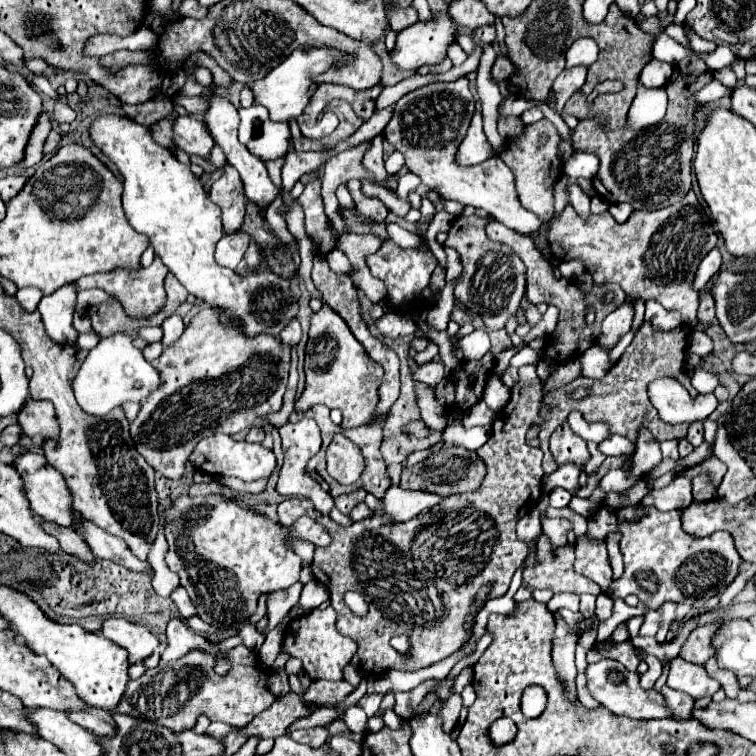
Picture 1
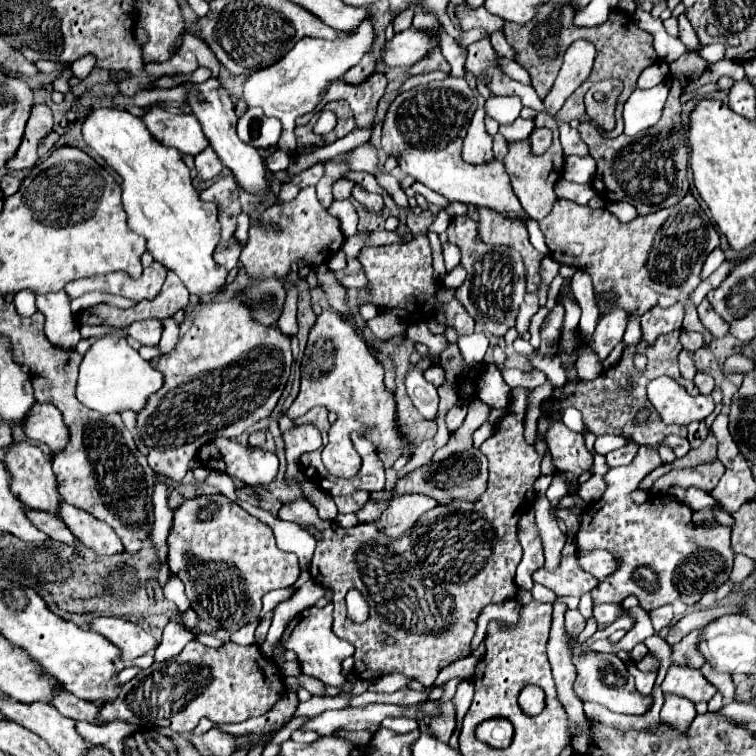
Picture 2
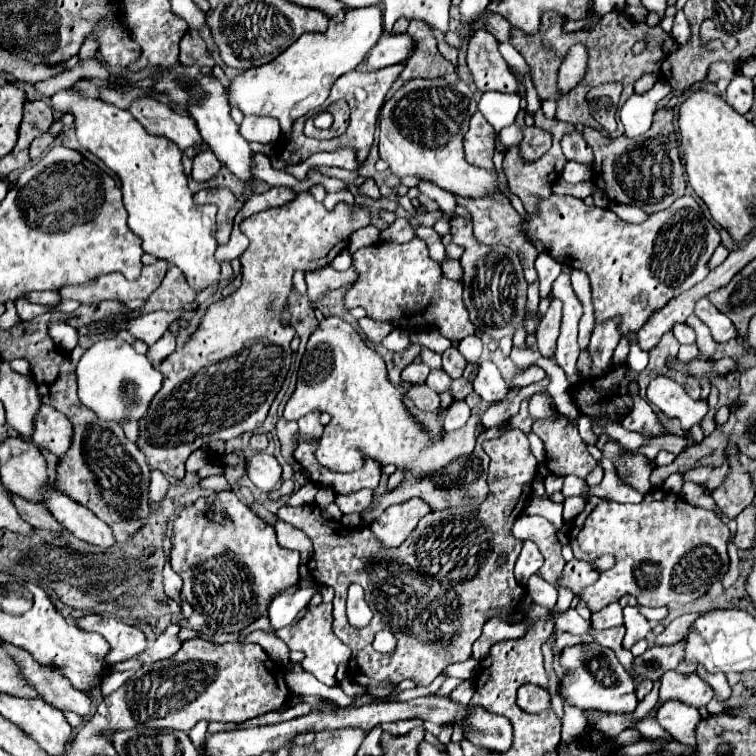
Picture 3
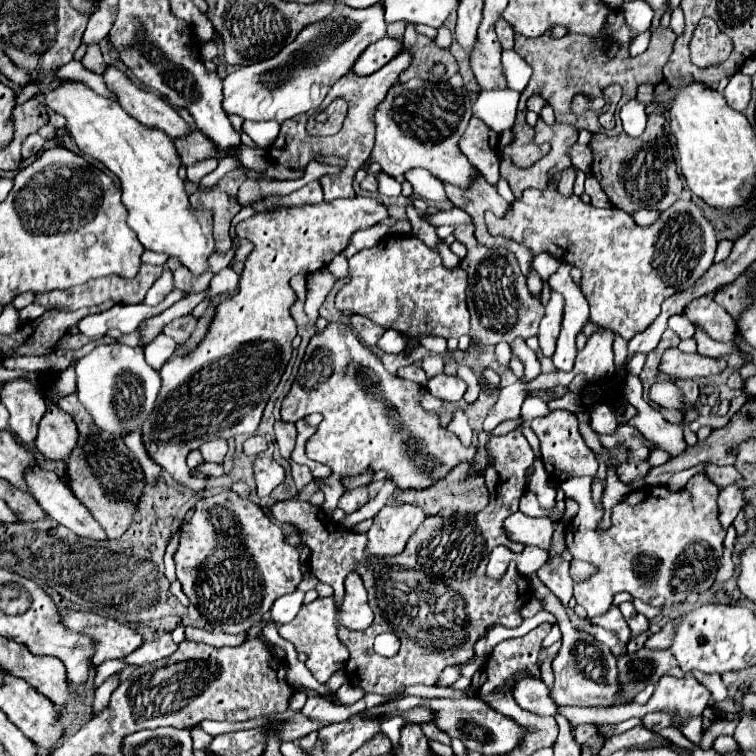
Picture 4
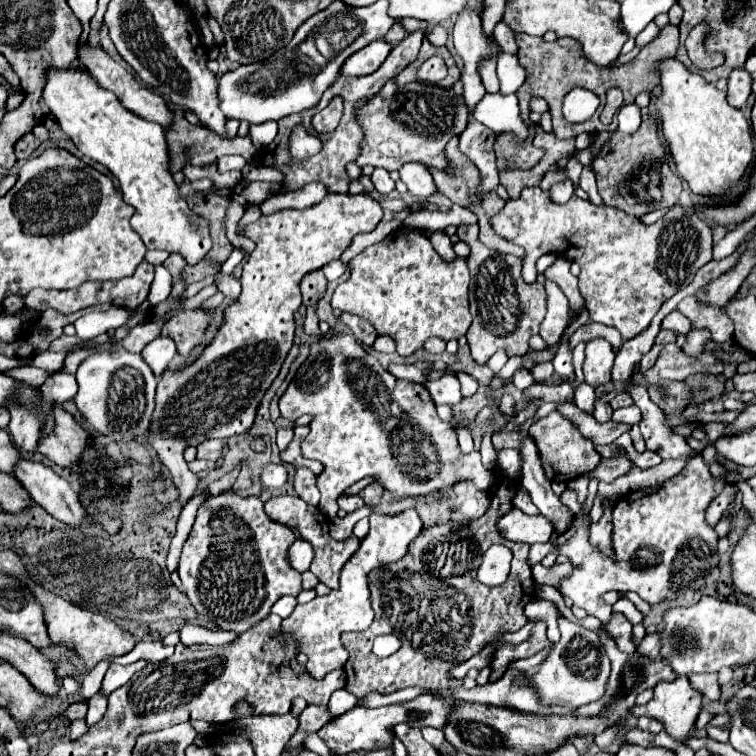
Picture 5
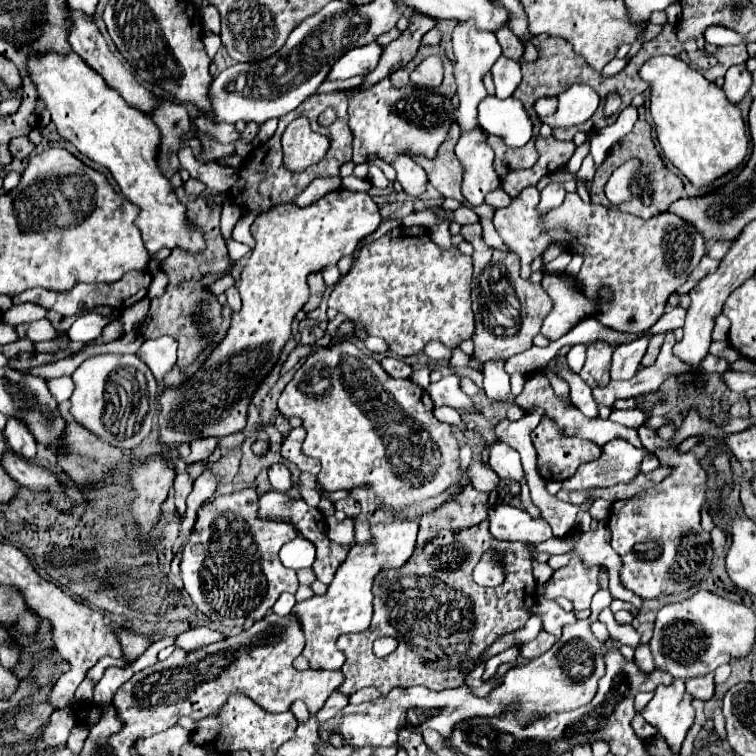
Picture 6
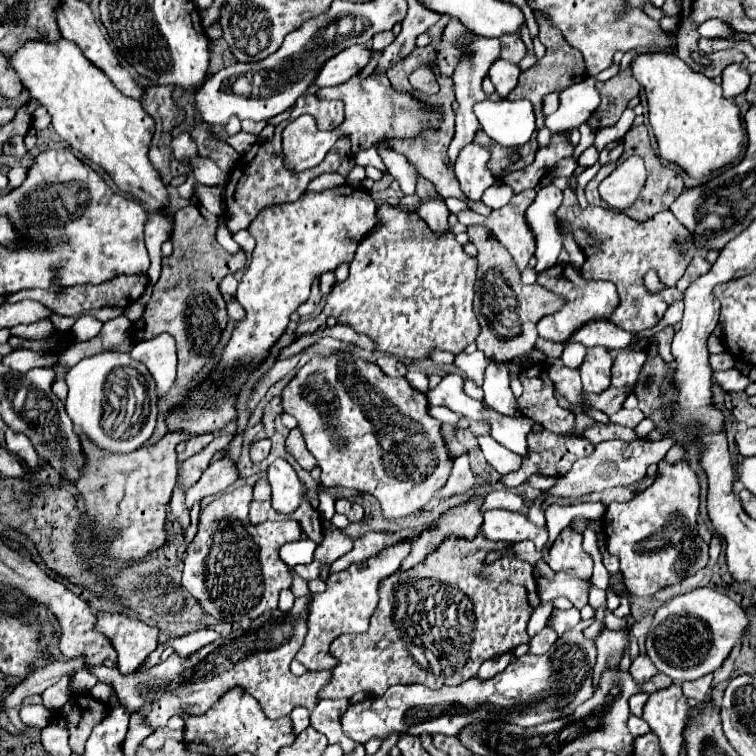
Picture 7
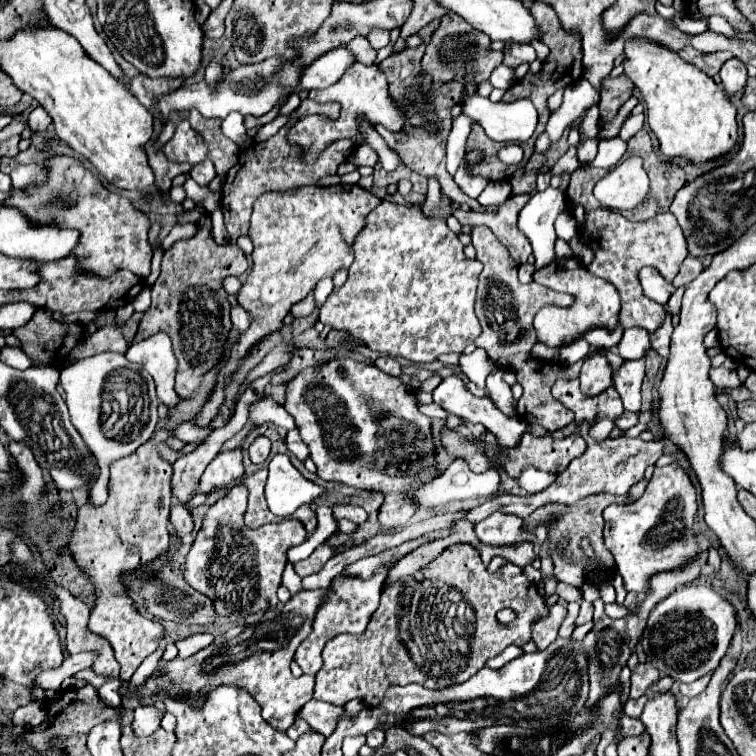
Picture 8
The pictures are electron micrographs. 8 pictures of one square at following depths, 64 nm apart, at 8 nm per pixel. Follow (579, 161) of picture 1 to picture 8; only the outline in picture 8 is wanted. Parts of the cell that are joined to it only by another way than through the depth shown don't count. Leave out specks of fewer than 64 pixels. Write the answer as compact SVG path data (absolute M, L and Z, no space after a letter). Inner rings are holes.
M546 188L544 192L536 192L528 204L518 214L518 230L532 244L536 260L540 260L540 268L554 260L554 220L564 212L566 196L558 188Z

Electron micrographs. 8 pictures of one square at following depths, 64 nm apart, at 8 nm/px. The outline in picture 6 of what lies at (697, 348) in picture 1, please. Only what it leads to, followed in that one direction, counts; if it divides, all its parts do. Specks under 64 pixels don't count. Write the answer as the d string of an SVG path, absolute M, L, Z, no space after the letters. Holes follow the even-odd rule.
M676 306L676 308L670 308L664 312L664 316L650 328L652 334L662 334L666 330L676 330L676 328L682 328L684 326L684 316L686 316L686 310L682 306Z

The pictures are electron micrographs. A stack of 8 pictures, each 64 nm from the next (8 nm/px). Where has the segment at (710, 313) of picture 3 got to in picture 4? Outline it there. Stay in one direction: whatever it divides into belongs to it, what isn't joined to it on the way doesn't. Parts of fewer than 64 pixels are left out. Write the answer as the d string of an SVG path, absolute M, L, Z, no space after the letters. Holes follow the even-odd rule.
M700 296L692 300L684 308L684 318L688 318L694 326L702 328L718 342L728 342L736 338L734 318L720 304L716 304L712 296Z

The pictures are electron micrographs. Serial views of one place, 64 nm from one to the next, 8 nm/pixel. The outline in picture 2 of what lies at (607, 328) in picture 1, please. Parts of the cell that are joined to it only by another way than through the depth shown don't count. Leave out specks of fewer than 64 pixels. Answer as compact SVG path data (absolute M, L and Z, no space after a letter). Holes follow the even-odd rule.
M620 310L610 312L608 316L602 316L598 320L596 332L590 340L590 348L598 354L600 360L606 360L606 356L614 350L614 346L622 342L626 324L628 324L628 316L626 312L620 312Z

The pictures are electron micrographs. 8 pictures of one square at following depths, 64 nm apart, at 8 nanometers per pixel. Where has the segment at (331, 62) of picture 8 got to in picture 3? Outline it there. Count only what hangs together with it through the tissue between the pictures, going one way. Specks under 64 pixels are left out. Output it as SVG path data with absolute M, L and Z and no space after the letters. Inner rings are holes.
M384 34L378 44L364 58L366 70L380 70L384 66L392 66L398 62L406 62L412 52L412 40L406 34Z

